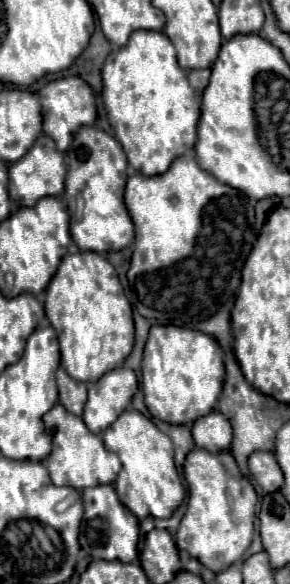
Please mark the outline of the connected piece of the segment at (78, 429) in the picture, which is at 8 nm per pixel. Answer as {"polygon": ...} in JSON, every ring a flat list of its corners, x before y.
{"polygon":[[56,404,44,416,44,422,46,422,48,428,56,430,54,448,52,448,52,452,46,460,54,486,70,486,70,488,76,488,76,490,84,490,84,488,98,486,98,484,112,484,116,480,118,472,122,470,118,456,110,454,104,448,104,442,102,442,100,436,86,430,86,424,82,422,80,416,68,412,62,404]]}

